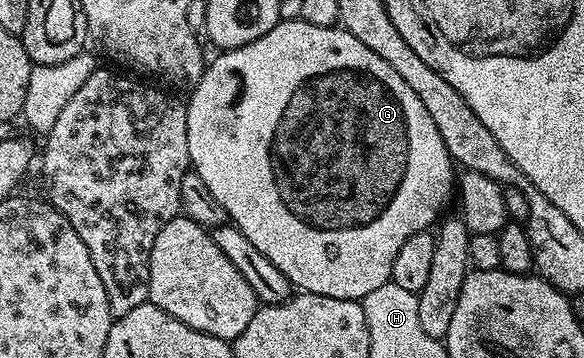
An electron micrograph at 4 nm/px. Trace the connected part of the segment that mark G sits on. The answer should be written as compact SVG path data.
M302 19L283 20L263 34L263 38L255 38L255 42L247 42L247 46L222 51L214 60L212 57L206 63L203 78L199 78L187 96L187 142L192 171L199 174L206 192L223 206L233 227L241 231L243 238L251 238L259 254L283 270L294 289L327 298L361 300L371 294L371 290L379 290L379 286L390 283L391 266L395 254L399 254L399 246L403 246L411 234L432 229L442 215L440 212L448 206L449 195L455 192L455 165L449 159L447 146L443 146L443 138L439 138L435 121L427 114L427 106L419 102L415 90L411 90L375 50L367 50L355 34L340 26L324 28L311 26Z

